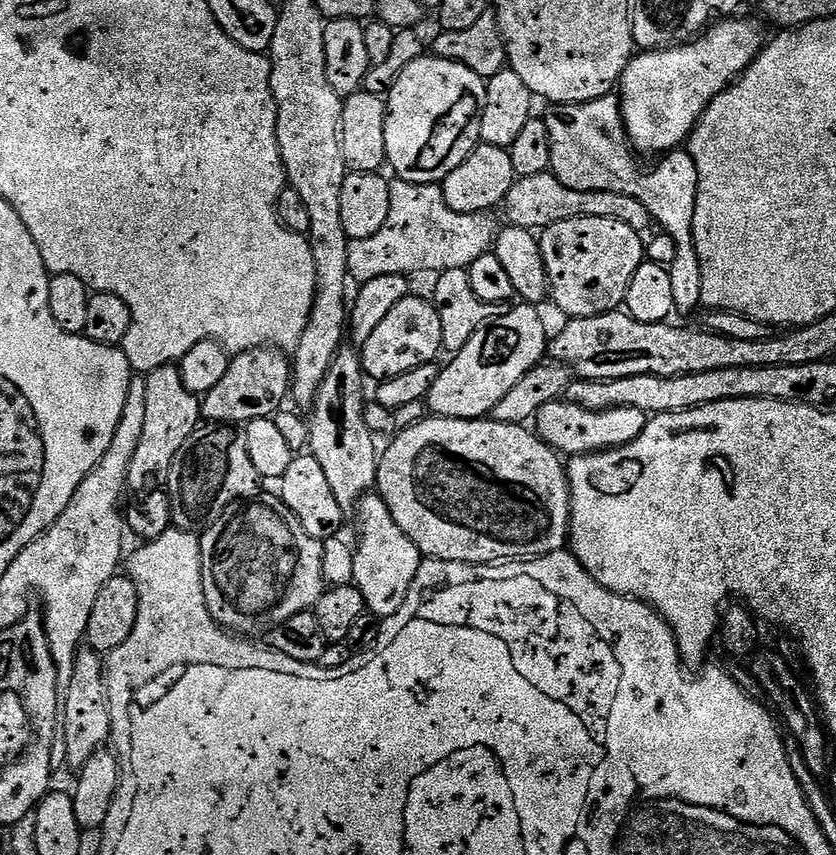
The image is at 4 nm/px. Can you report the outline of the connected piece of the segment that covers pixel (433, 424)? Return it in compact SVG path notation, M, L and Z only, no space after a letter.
M429 415L427 418L397 431L391 437L388 449L381 451L376 466L375 491L386 502L390 514L394 514L394 522L402 526L402 530L418 546L425 557L434 560L449 560L459 564L495 565L497 562L514 560L531 560L537 556L549 556L552 552L561 551L569 543L568 527L572 521L572 495L568 489L568 474L566 464L550 445L544 443L535 431L529 430L522 424L507 424L491 418L478 420L459 420L445 416Z

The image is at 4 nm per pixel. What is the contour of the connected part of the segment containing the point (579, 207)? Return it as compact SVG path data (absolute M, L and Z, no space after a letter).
M550 170L542 174L519 177L500 205L500 211L501 221L505 225L535 232L576 217L613 218L614 221L626 222L626 226L641 234L647 233L646 230L654 224L650 212L638 199L614 191L570 190L562 186Z

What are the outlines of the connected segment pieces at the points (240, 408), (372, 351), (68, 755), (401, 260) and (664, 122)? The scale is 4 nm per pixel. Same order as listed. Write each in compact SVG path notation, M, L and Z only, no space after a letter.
M267 346L237 352L229 359L222 382L202 398L200 415L216 426L243 426L252 420L267 420L285 407L291 383L292 369L285 353Z
M409 294L405 300L398 302L398 306L390 310L390 314L386 314L386 318L382 318L381 324L374 329L374 334L370 334L370 338L366 338L366 342L362 345L365 377L373 376L373 381L379 382L394 378L398 374L406 374L406 370L414 370L414 366L433 363L437 359L435 356L441 355L443 346L442 322L438 322L435 303L431 299L423 300L416 294Z
M87 646L76 652L74 672L70 686L62 701L62 740L64 736L64 756L72 770L78 770L90 758L109 743L111 718L104 687L105 661L101 653Z
M396 178L390 182L390 209L386 214L385 225L382 226L378 233L370 235L369 238L362 238L349 241L348 244L348 272L349 277L358 284L365 284L373 278L380 278L383 275L398 274L414 276L418 272L432 272L431 274L439 274L446 270L452 269L467 269L473 264L474 260L484 256L493 245L495 241L495 235L498 231L498 222L491 217L491 213L466 213L458 212L450 209L450 206L446 203L443 187L440 184L420 184L420 183L408 183L405 180Z
M740 18L717 19L696 39L689 40L686 44L644 50L633 55L632 61L620 76L618 99L628 142L637 153L667 154L673 149L679 149L691 137L696 123L700 121L701 114L707 110L710 102L714 102L718 94L722 94L735 80L740 79L740 75L756 60L756 56L764 49L766 35L754 21L736 19Z

